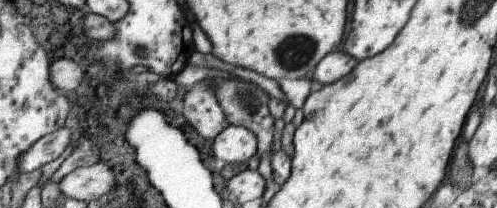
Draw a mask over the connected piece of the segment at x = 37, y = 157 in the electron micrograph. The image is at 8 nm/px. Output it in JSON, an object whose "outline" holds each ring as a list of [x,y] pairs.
{"outline":[[[62,126],[52,133],[43,135],[19,156],[18,173],[34,171],[42,167],[44,163],[54,161],[56,157],[60,157],[66,145],[71,143],[71,129],[68,126]]]}

